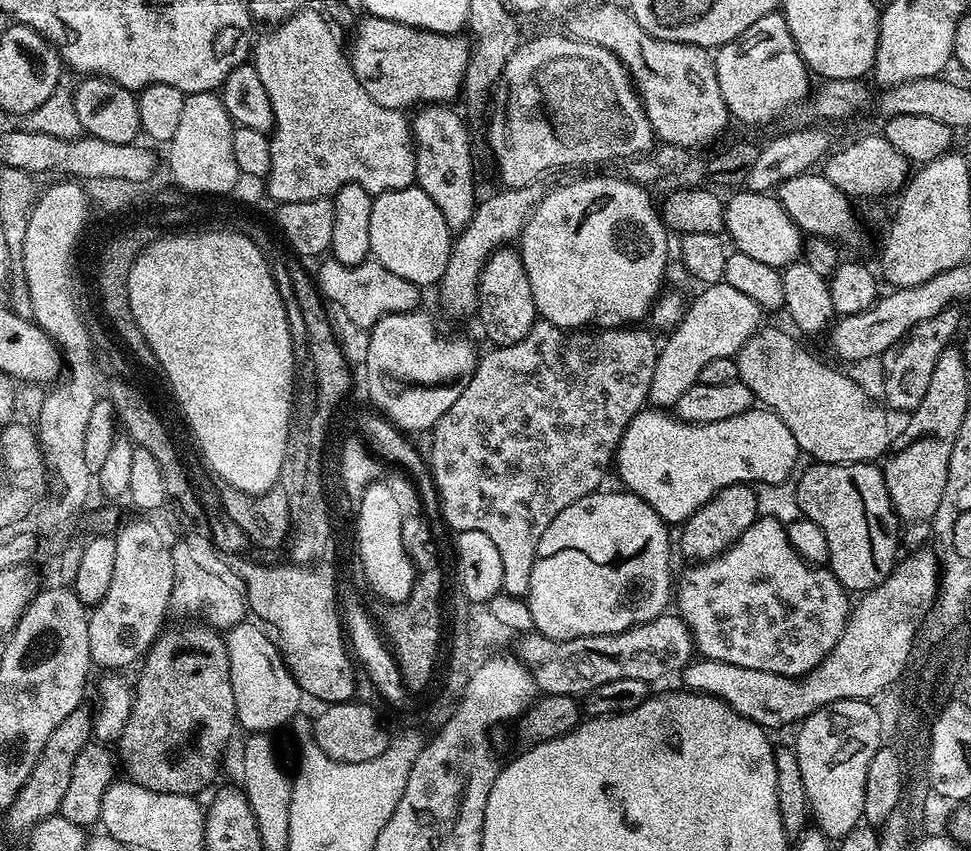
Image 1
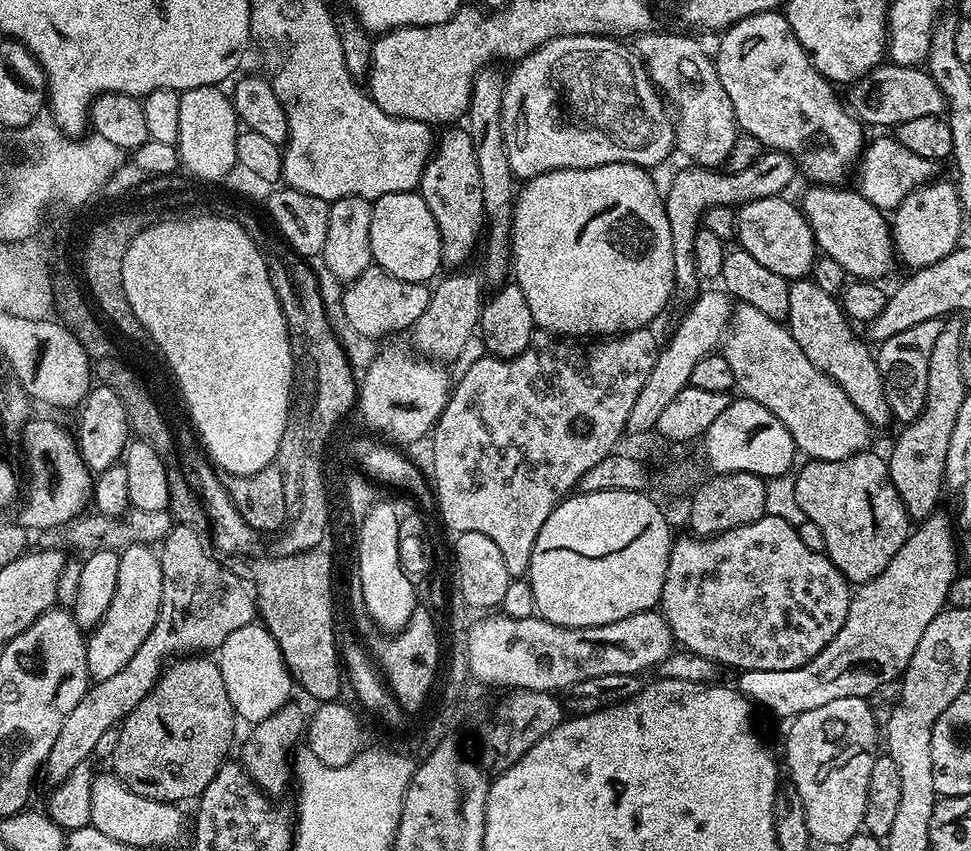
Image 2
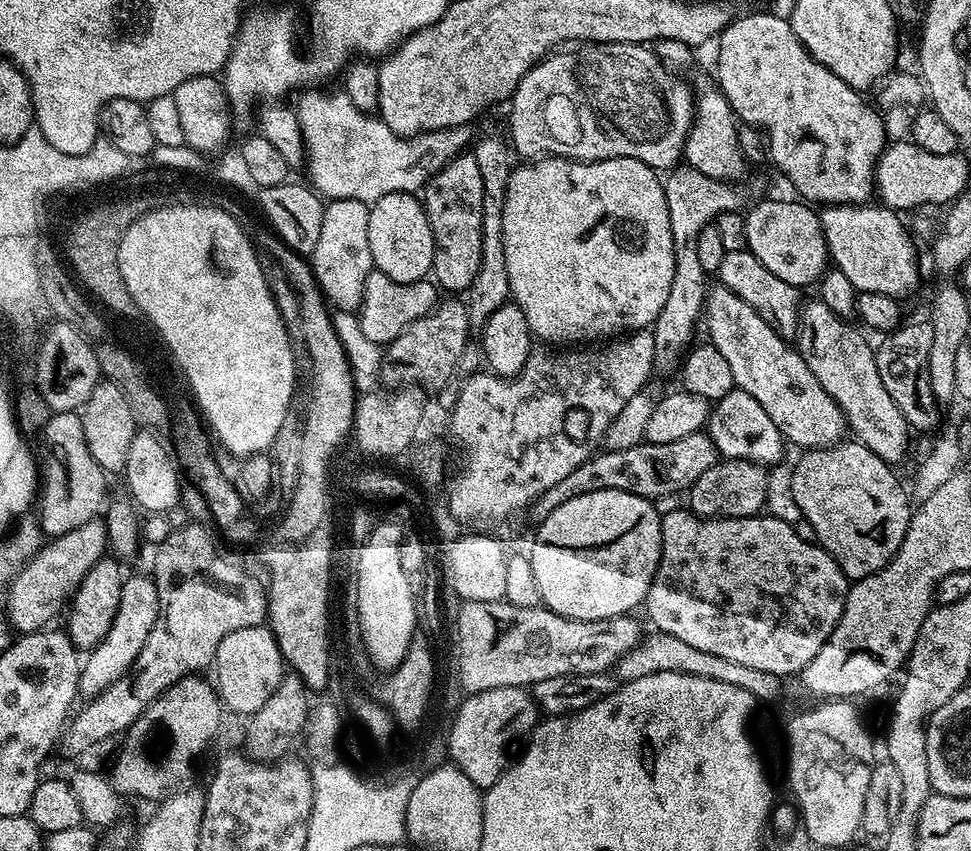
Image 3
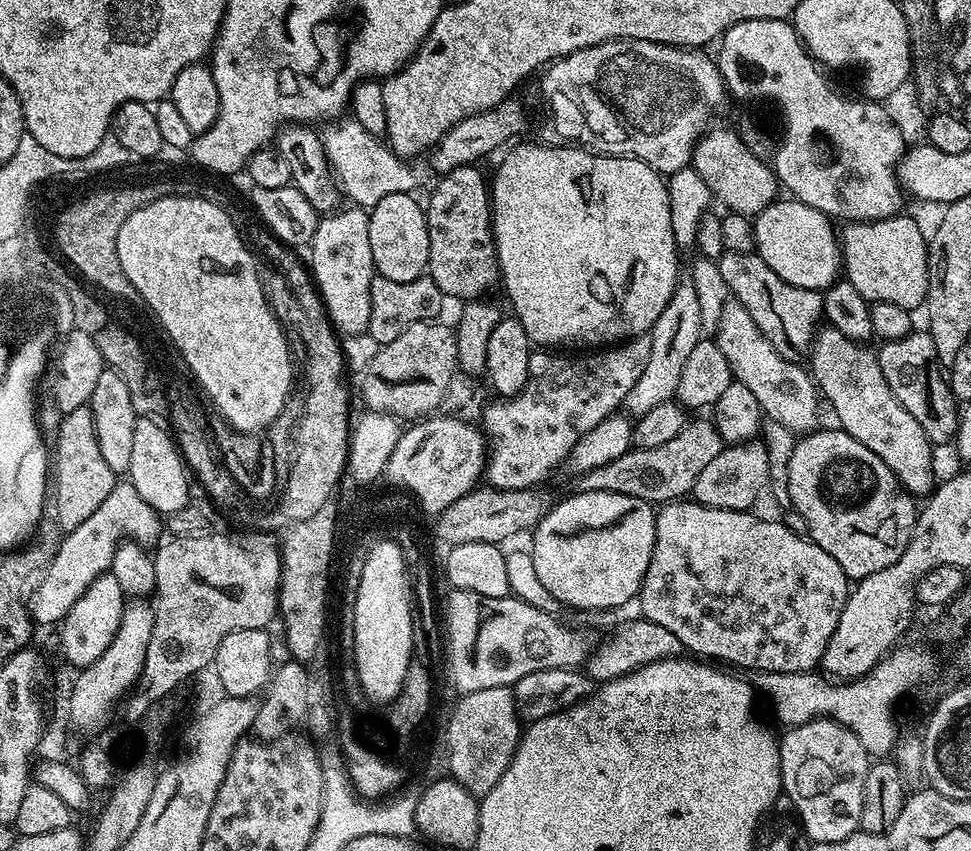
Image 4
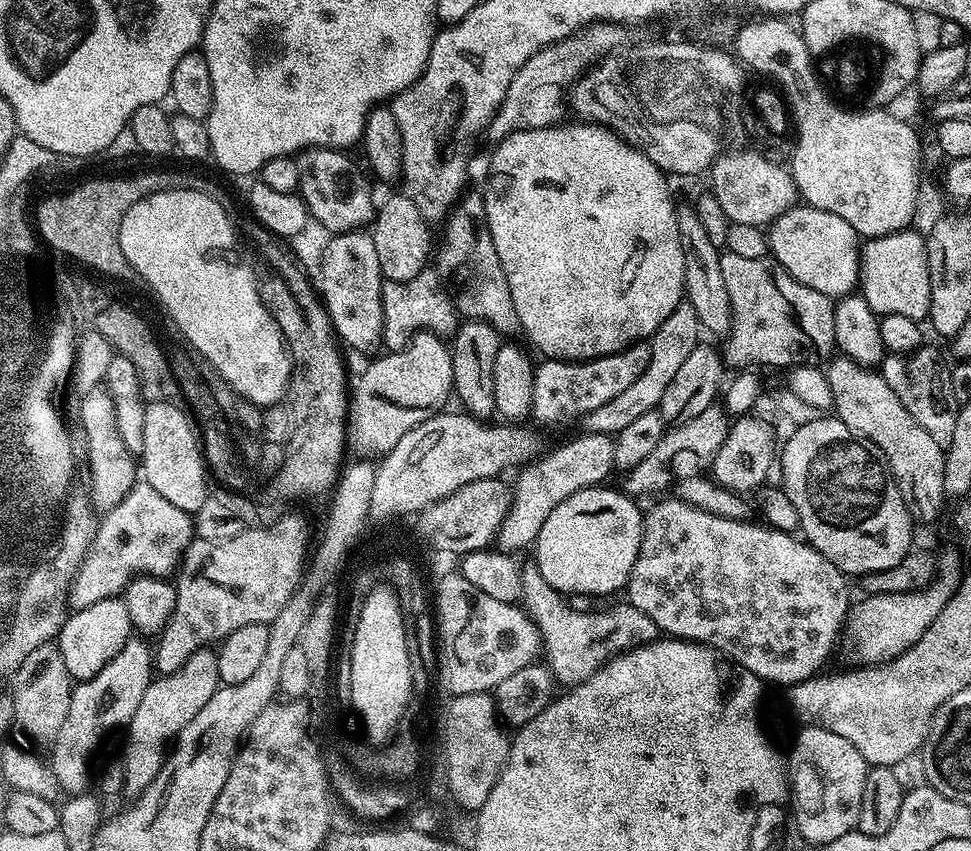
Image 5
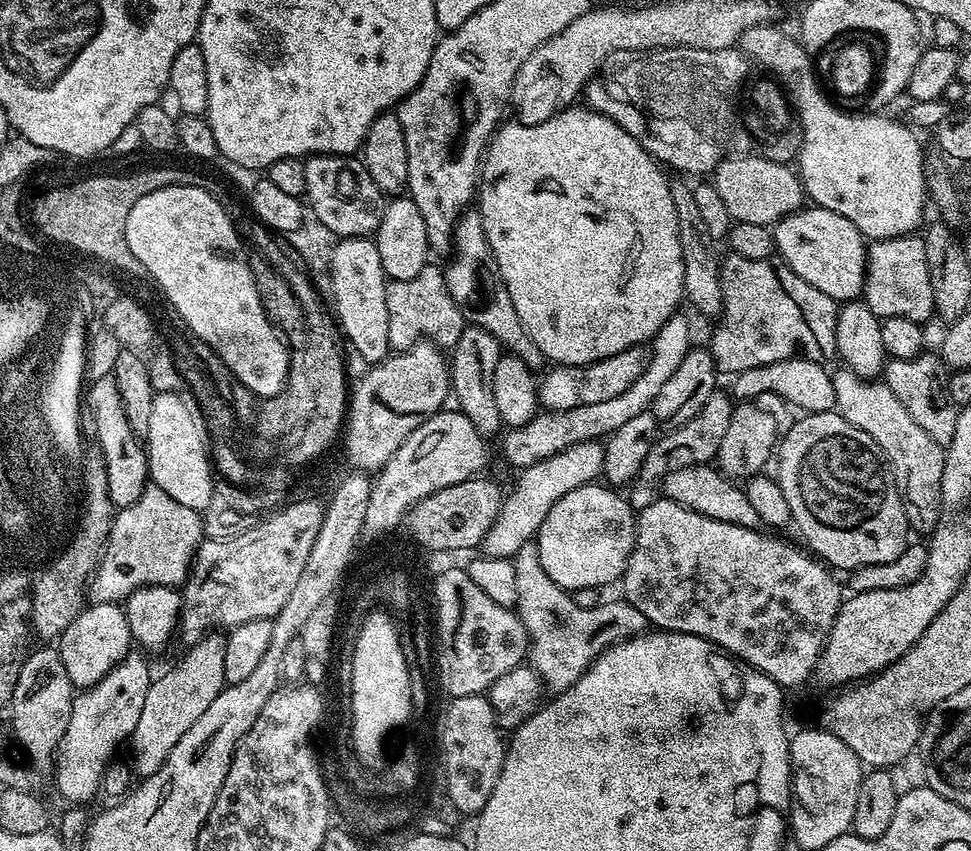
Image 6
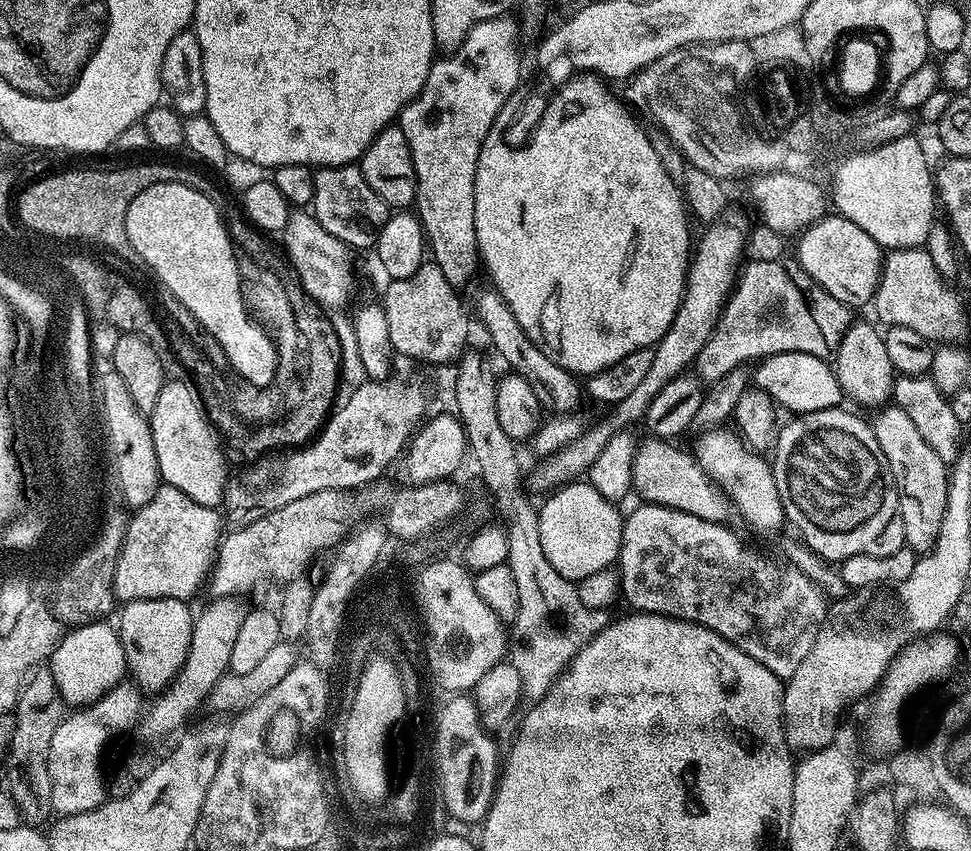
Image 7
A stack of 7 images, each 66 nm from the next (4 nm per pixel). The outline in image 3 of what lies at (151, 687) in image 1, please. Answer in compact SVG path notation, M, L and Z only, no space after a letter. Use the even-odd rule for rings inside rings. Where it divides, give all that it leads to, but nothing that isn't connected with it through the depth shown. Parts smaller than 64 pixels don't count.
M197 674L187 676L170 690L163 692L158 699L145 710L142 715L134 721L123 733L122 743L115 753L110 764L110 779L114 790L120 793L121 797L137 796L140 800L152 800L159 802L171 792L183 789L189 783L188 780L196 772L196 763L200 755L212 744L212 739L220 732L220 712L222 713L222 701L213 685L204 681L203 675Z

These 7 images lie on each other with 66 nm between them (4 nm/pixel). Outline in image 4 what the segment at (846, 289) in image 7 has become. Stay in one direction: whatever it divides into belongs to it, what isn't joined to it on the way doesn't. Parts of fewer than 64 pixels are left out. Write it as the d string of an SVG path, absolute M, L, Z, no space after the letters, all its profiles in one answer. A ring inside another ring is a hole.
M777 198L763 208L754 218L754 242L756 255L790 286L823 290L836 283L842 272L842 244L838 232L832 229L833 221L825 214L806 206L795 198Z

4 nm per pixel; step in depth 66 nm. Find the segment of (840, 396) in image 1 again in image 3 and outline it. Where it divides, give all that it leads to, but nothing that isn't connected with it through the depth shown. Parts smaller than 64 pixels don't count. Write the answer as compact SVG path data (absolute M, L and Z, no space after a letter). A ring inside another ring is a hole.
M716 284L707 291L704 318L704 326L706 324L709 330L707 336L709 343L721 351L721 355L724 355L726 362L729 363L735 387L750 394L753 405L759 411L761 408L765 412L783 439L802 450L832 447L843 439L842 434L844 432L846 434L848 430L847 417L834 402L834 398L830 398L830 394L822 390L822 385L818 383L818 378L814 378L807 359L801 353L799 356L788 345L791 343L785 337L779 336L770 326L770 322L760 317L754 306L742 302L742 298L738 298L724 285Z

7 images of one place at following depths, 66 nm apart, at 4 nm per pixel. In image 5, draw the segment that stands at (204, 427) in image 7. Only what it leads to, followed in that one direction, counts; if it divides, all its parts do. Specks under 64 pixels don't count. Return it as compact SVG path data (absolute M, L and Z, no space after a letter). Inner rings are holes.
M164 401L145 407L142 450L138 456L138 464L142 469L143 483L149 484L158 494L162 494L166 502L174 502L178 510L194 514L209 494L210 480L206 475L197 429L192 420L188 421L189 413L178 405L180 404L176 402Z

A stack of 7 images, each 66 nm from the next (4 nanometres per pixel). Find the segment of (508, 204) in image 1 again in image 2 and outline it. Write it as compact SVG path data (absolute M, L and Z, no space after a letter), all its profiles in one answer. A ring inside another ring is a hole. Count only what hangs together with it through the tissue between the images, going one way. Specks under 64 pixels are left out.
M468 270L453 271L448 274L452 276L446 277L444 281L441 279L432 288L430 306L426 306L422 318L418 318L418 322L410 329L413 340L411 343L433 362L449 362L448 360L458 359L463 354L468 339L477 335L482 307L482 296L480 300L482 280L477 273L475 276L472 272L464 271Z

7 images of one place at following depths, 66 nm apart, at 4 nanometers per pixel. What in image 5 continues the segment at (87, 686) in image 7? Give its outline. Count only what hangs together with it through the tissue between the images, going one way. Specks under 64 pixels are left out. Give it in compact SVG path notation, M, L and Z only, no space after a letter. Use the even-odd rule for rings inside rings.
M111 596L102 602L94 602L94 606L75 609L65 619L58 637L62 650L62 659L66 662L66 670L72 675L73 681L89 680L126 646L133 635L134 629L130 622L130 610L126 610L120 596Z

